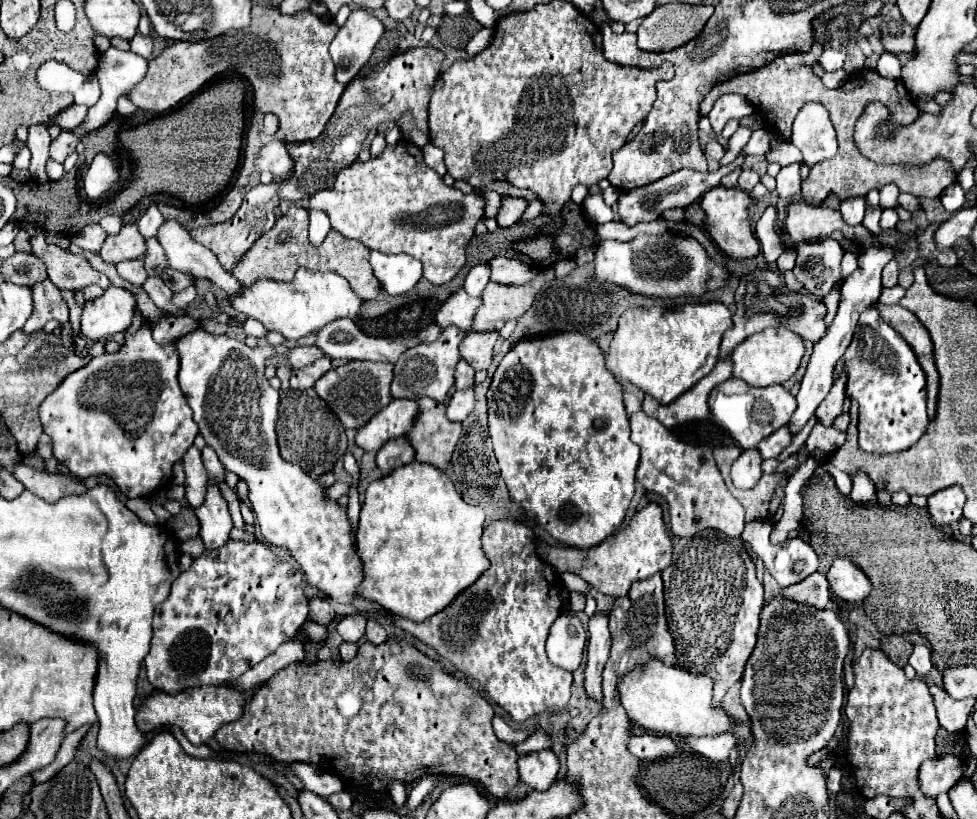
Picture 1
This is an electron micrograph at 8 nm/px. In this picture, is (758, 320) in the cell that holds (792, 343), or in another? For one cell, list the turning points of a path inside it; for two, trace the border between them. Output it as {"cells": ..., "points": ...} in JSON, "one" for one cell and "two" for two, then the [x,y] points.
{"cells":"two","points":[[730,357],[738,344],[744,342],[748,336],[762,332],[766,328],[785,326],[803,339]]}

